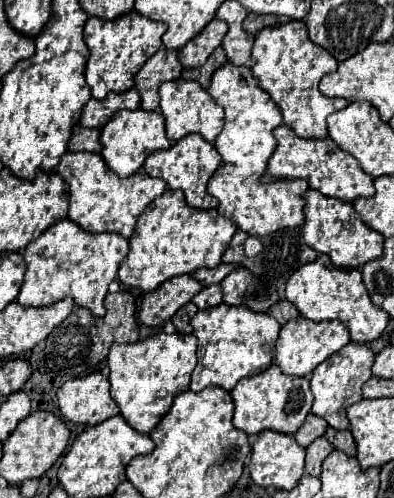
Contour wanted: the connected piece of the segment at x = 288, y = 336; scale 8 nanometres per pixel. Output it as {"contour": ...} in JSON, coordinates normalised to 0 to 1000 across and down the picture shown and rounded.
{"contour":[[[769,635],[734,643],[713,655],[708,683],[698,695],[698,727],[708,731],[718,751],[734,755],[779,755],[789,751],[815,727],[825,727],[835,715],[860,707],[886,687],[886,667],[871,647],[860,643],[830,643],[830,647],[794,647]]]}

